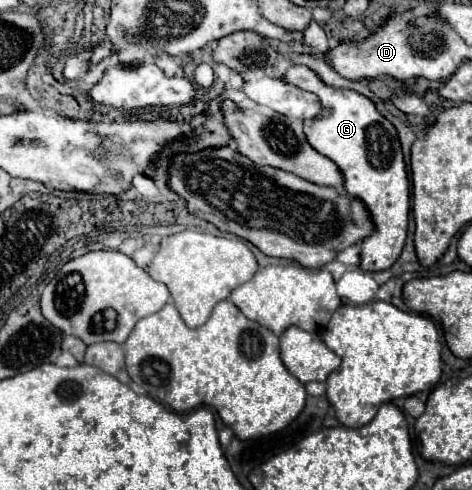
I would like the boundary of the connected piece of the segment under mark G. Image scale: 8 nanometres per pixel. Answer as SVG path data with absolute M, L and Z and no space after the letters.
M292 65L284 81L312 91L322 101L322 113L316 119L304 121L304 133L308 143L328 159L332 159L346 179L346 191L364 201L372 213L376 231L362 241L362 263L364 271L384 271L394 265L400 257L406 233L408 233L408 213L410 213L410 181L406 173L406 163L402 157L402 147L398 141L396 127L380 115L374 101L350 89L334 89L326 85L310 67Z

